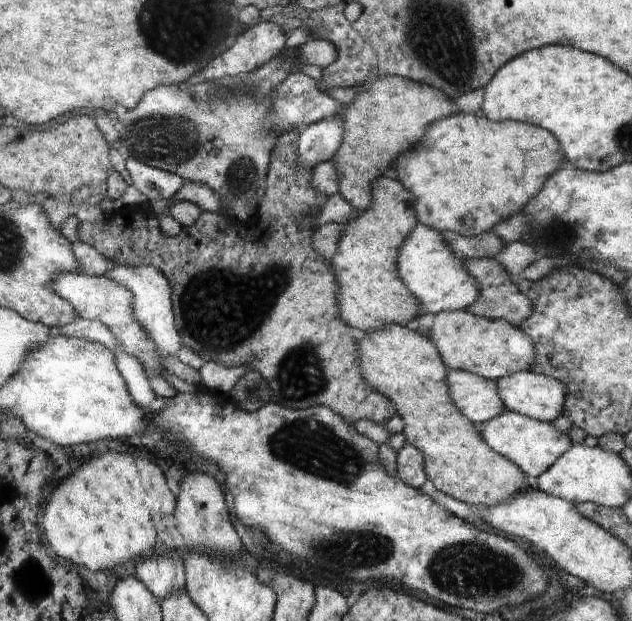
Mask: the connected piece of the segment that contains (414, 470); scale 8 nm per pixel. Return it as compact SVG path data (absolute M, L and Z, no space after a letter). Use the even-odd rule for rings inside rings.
M409 443L403 445L397 452L396 463L395 476L398 479L418 489L425 484L428 478L424 471L424 456L416 446Z

